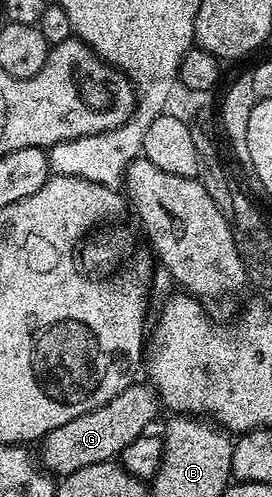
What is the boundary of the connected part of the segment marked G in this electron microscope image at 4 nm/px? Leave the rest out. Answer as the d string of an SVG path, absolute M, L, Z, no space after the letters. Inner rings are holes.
M134 382L130 384L127 390L123 390L123 394L111 398L109 404L99 406L99 410L91 410L87 414L79 414L79 418L74 418L73 421L59 426L59 430L48 432L39 444L39 447L41 447L39 463L42 468L61 478L75 474L75 470L83 470L83 466L108 464L114 458L120 457L121 451L127 446L131 446L131 442L135 442L135 438L146 435L148 428L145 427L156 418L157 408L159 409L159 397L152 387L145 382L142 382L142 384Z

